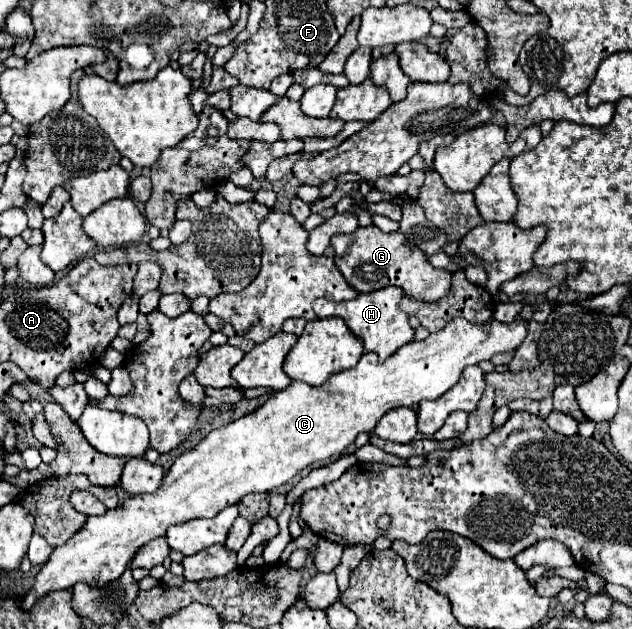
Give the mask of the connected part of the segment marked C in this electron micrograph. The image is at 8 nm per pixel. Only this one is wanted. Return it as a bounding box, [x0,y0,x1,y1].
[22,318,526,610]

